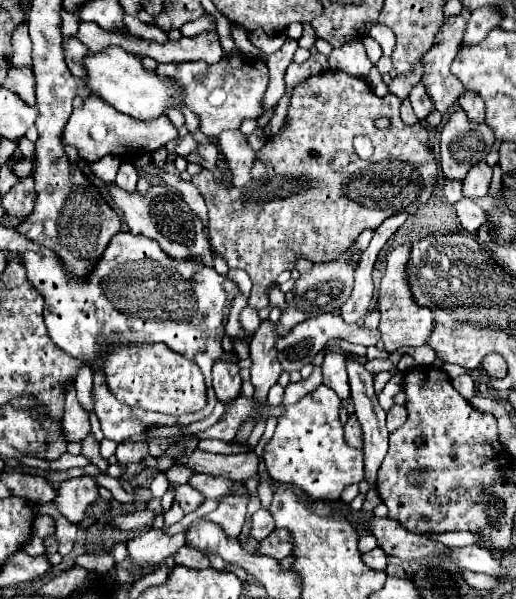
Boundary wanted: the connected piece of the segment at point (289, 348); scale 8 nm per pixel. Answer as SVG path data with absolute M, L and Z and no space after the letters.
M321 314L317 318L309 318L301 324L297 324L287 336L281 336L281 340L277 342L277 348L279 348L279 360L283 364L283 370L287 372L295 372L295 370L301 370L305 364L311 364L311 360L315 358L317 352L321 352L325 348L327 342L331 342L333 338L341 338L341 340L347 340L347 342L353 342L353 344L363 344L363 346L375 346L379 342L379 330L369 330L369 328L363 328L359 324L345 324L341 316L335 316L335 314Z

